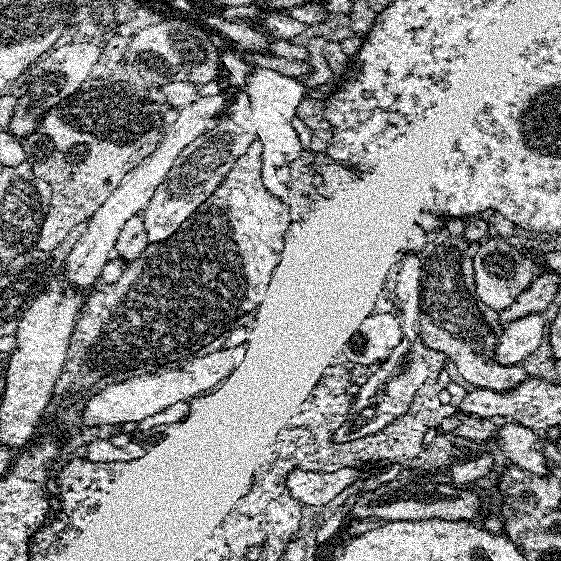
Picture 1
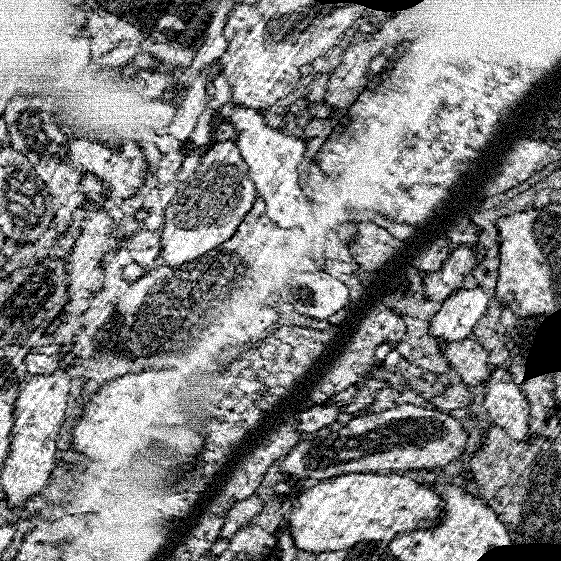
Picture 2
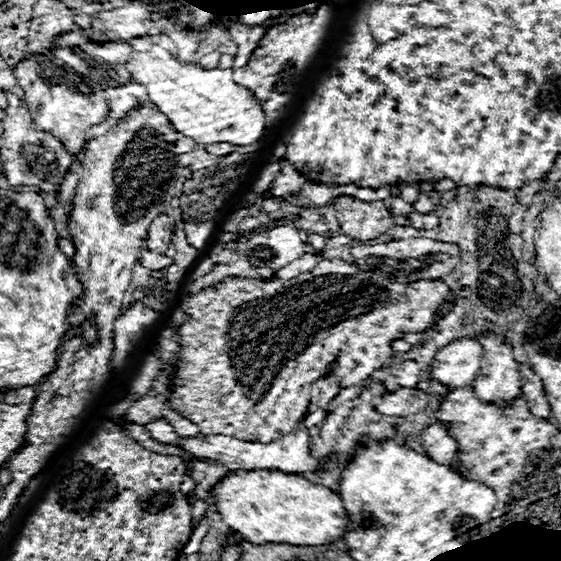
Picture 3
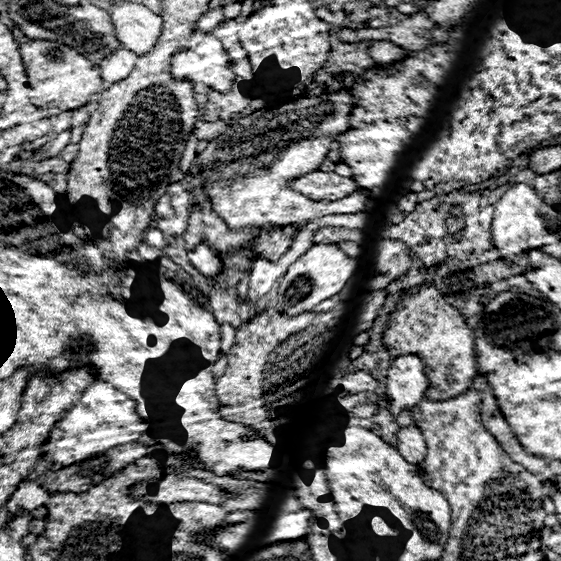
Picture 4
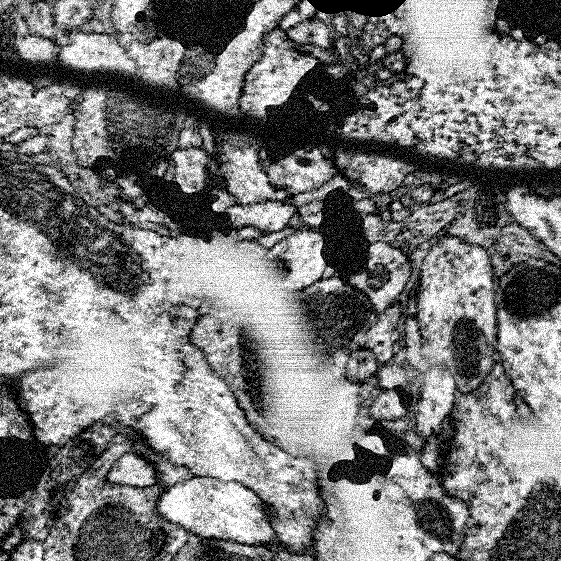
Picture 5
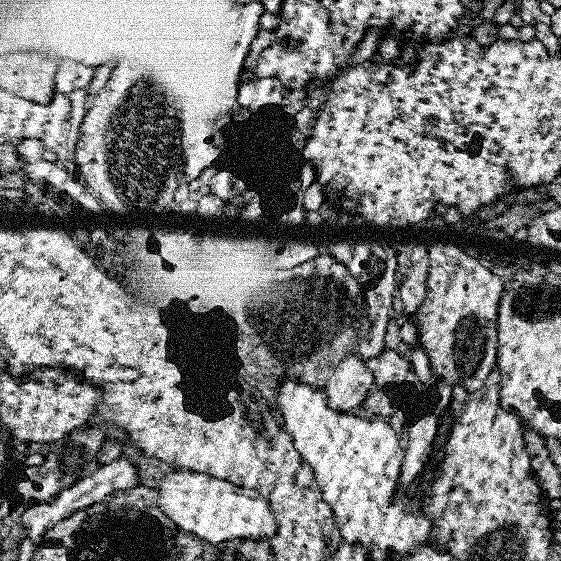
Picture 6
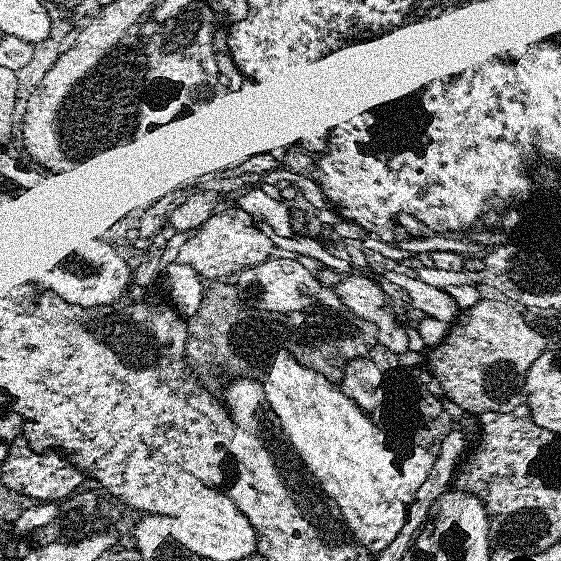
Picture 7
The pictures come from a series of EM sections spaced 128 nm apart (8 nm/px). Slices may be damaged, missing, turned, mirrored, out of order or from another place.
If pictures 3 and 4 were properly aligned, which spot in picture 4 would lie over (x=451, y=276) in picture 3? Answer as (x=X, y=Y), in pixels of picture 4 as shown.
(x=421, y=274)

